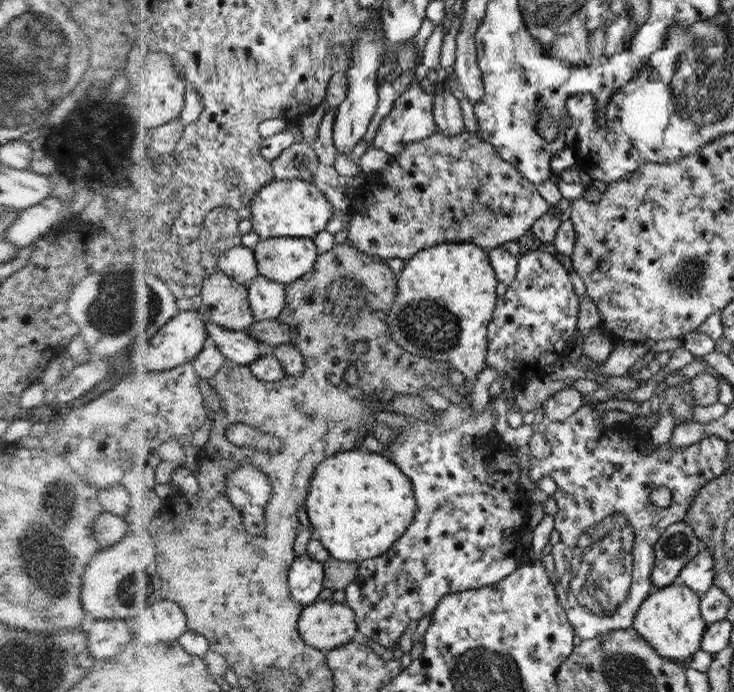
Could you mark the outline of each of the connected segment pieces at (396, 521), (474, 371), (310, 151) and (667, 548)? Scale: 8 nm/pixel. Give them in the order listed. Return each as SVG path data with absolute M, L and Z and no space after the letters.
M363 448L328 458L311 482L306 505L316 536L332 556L360 563L391 549L410 528L418 508L411 478L384 454Z
M444 242L420 250L415 257L405 260L400 272L395 304L388 315L388 330L392 332L392 340L418 359L430 357L435 361L448 361L467 380L466 389L459 390L462 395L467 394L468 387L473 388L476 376L484 368L488 346L486 326L490 324L492 312L496 308L496 286L498 279L494 278L487 250L483 247L472 243Z
M295 144L272 160L277 180L310 180L318 174L320 158L314 147Z
M685 520L668 526L655 544L655 566L652 572L655 589L677 583L684 566L704 548L699 535Z

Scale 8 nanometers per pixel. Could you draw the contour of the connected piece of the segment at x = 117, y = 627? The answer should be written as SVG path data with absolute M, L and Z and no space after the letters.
M96 619L87 632L89 653L94 659L114 658L130 643L131 632L124 619Z

